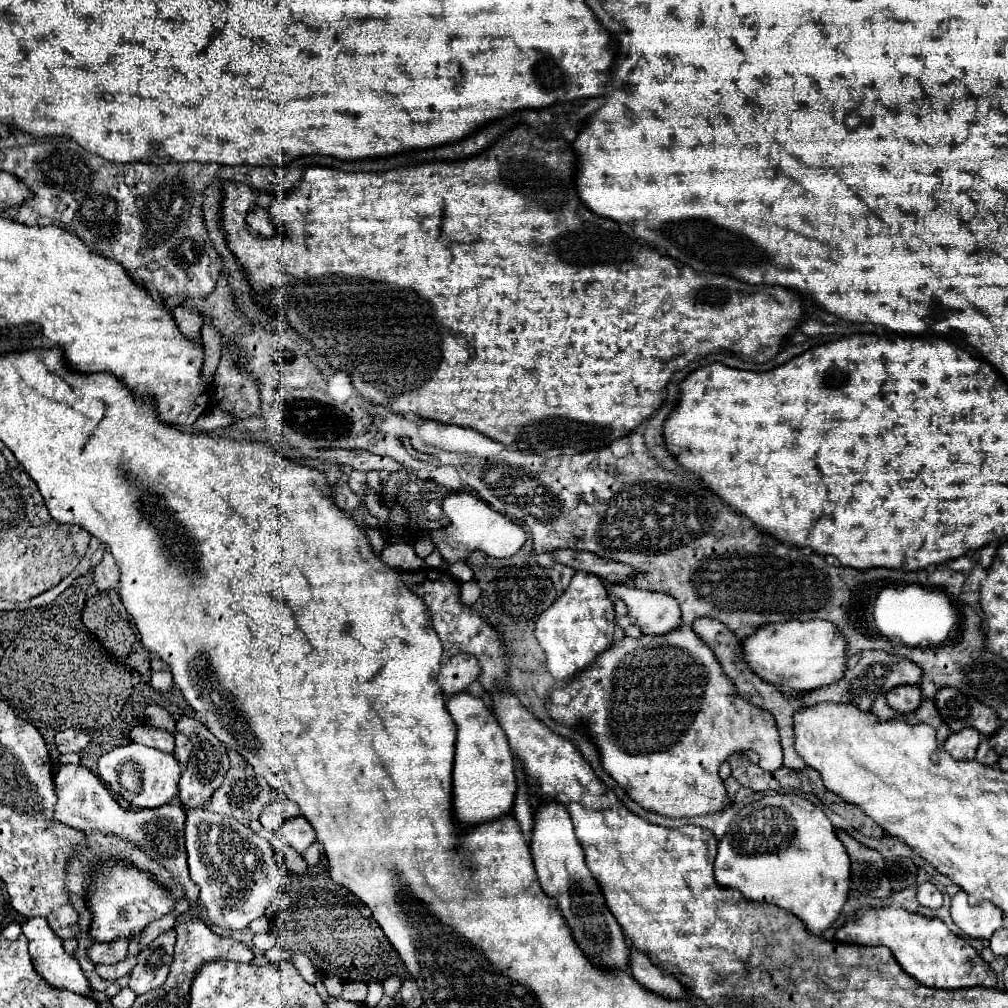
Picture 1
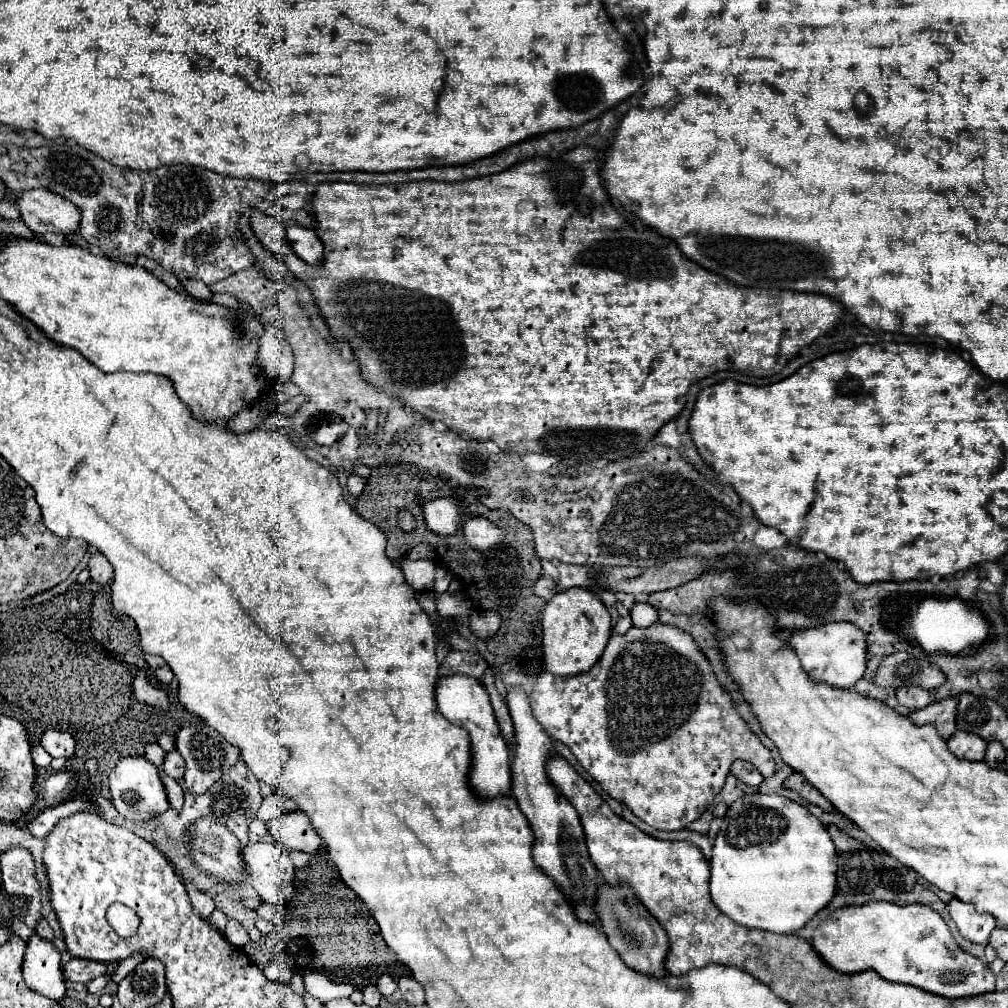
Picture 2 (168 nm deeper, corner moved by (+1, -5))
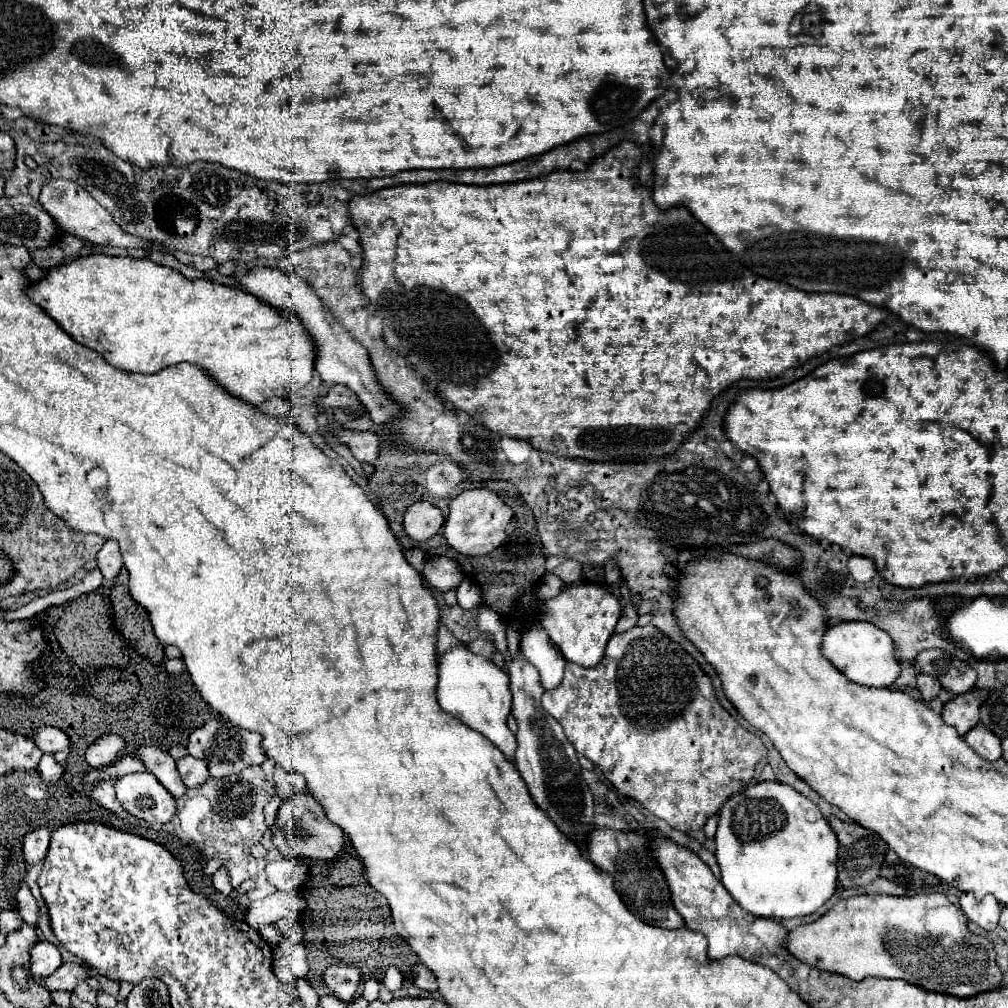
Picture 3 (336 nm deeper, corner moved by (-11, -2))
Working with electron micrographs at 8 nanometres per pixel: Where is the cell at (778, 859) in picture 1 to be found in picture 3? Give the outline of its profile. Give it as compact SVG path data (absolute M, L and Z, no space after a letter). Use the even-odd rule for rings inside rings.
M763 781L749 785L743 791L731 795L719 811L719 825L715 835L715 857L721 869L721 883L731 897L749 913L765 919L795 919L815 913L827 903L837 889L837 839L829 823L807 797L793 787Z

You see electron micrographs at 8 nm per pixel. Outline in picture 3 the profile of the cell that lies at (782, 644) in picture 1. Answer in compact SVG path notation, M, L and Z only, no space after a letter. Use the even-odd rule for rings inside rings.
M849 621L833 625L823 639L823 655L853 683L869 687L893 687L901 673L899 659L895 655L893 639L873 623Z

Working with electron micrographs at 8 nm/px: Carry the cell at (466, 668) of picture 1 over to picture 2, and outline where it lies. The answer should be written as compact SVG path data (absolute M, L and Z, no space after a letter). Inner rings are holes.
M451 650L439 666L439 676L445 678L445 676L453 676L453 674L469 674L471 678L481 680L485 670L487 670L487 662L479 654Z

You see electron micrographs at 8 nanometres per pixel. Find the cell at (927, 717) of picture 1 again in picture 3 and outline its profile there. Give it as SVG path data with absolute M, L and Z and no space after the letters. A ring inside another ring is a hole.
M973 689L965 695L955 697L943 707L941 717L945 717L945 723L957 727L959 735L965 735L971 727L979 723L979 707L987 701L989 691L985 689Z

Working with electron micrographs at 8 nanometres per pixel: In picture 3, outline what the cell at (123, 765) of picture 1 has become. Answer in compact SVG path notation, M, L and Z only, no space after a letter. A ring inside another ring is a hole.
M149 771L131 773L115 781L115 793L121 807L149 823L169 823L175 815L175 799Z

